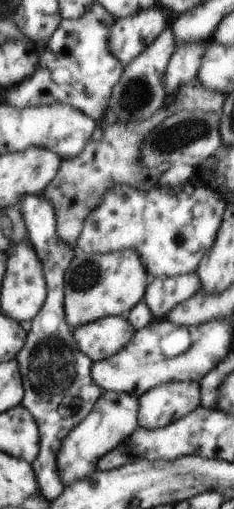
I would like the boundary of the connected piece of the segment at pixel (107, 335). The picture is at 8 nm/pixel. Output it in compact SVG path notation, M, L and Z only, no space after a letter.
M107 316L71 330L76 346L93 362L116 354L136 332L136 328L122 316Z

